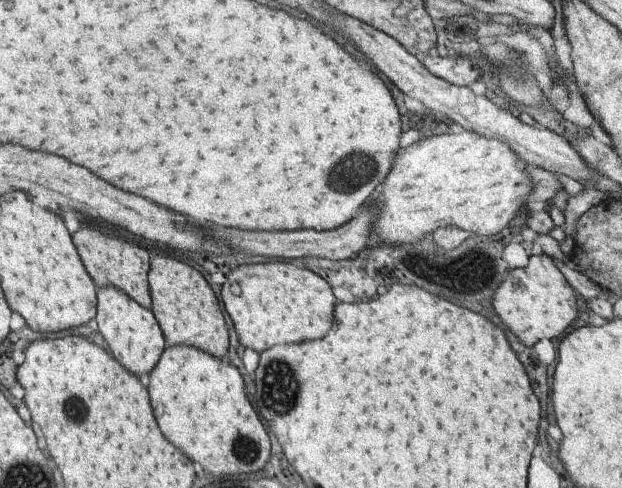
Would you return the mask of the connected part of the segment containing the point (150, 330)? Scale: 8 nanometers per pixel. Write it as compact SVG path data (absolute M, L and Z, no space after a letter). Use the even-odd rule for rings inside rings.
M101 287L97 291L97 324L99 333L109 345L111 354L136 376L148 375L156 368L163 356L167 343L160 323L153 311L141 306L124 291L116 287Z

